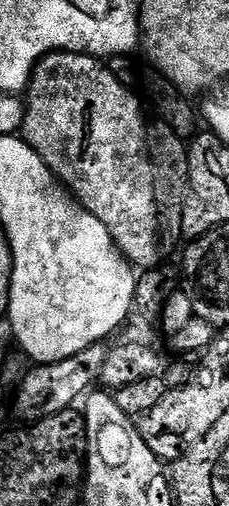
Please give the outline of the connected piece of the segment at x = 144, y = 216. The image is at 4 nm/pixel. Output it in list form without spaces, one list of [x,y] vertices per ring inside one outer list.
[[[50,52],[38,61],[32,77],[28,79],[24,121],[19,135],[24,143],[30,145],[40,155],[42,162],[46,162],[52,175],[68,189],[79,204],[90,214],[94,214],[98,218],[98,222],[102,222],[102,226],[106,226],[110,238],[129,264],[140,270],[156,270],[163,265],[160,263],[175,250],[176,243],[180,240],[180,212],[182,216],[182,209],[186,204],[186,189],[189,187],[188,153],[185,141],[177,136],[175,130],[167,122],[161,120],[159,115],[152,113],[151,116],[144,109],[143,102],[134,93],[132,88],[122,86],[122,82],[118,82],[118,78],[114,78],[114,74],[110,74],[107,63],[103,59],[89,56],[83,52]]]

